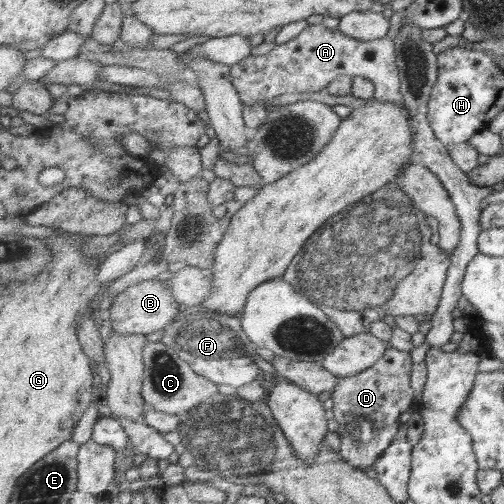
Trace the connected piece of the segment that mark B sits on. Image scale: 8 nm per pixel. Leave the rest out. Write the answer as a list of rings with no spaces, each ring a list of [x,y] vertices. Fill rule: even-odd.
[[[146,280],[135,283],[122,293],[119,293],[112,301],[105,314],[111,320],[113,331],[119,334],[142,334],[147,336],[151,332],[165,330],[175,316],[179,314],[179,304],[176,296],[168,287],[166,281]]]

